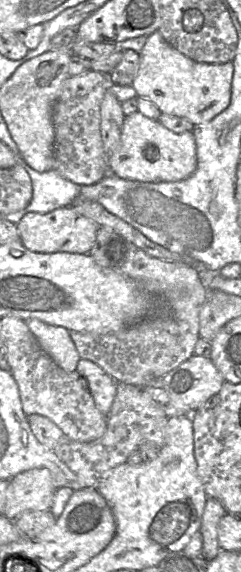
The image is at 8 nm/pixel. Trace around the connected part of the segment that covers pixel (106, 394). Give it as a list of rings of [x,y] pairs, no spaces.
[[[80,358],[76,371],[87,381],[97,409],[107,417],[116,395],[117,382],[94,362]]]

